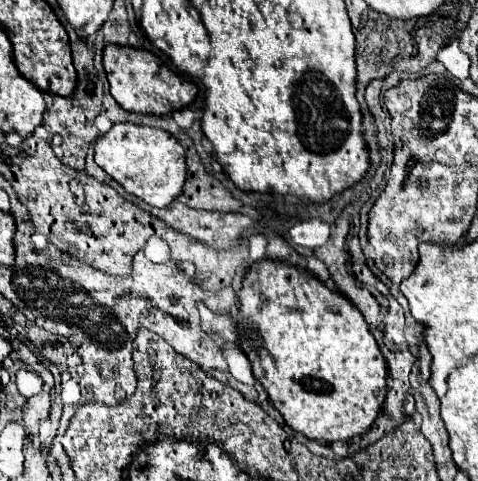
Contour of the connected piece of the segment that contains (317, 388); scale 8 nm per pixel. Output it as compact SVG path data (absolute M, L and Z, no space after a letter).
M262 259L242 281L238 293L242 351L246 353L254 377L268 391L274 407L282 413L286 425L318 443L344 441L364 435L378 419L386 399L386 361L368 331L362 313L336 289L326 287L308 271L298 271L286 261Z

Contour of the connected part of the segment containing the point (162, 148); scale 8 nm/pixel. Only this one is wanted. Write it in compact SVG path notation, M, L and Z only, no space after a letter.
M114 123L106 135L98 137L94 145L94 161L116 183L120 183L126 193L146 201L152 207L170 205L182 193L186 179L184 149L180 143L162 129L134 123Z

